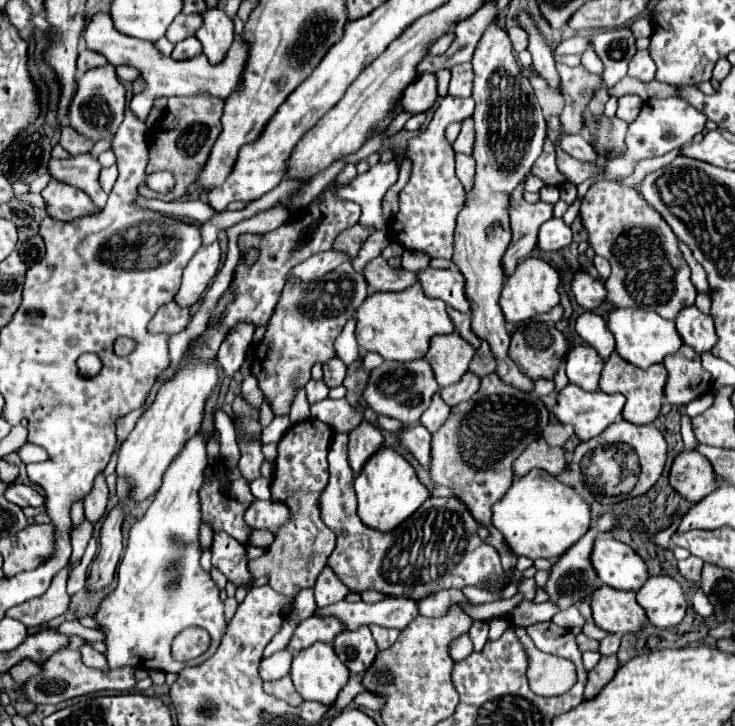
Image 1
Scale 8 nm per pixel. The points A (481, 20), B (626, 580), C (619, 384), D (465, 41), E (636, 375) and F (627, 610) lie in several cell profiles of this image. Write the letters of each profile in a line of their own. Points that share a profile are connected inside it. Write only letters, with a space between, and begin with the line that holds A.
A D
B
C E
F

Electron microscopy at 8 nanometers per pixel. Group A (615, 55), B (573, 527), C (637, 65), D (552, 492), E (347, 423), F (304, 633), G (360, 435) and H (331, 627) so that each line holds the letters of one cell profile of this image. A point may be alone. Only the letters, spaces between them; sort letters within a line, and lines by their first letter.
A
B D
C
E
F H
G

